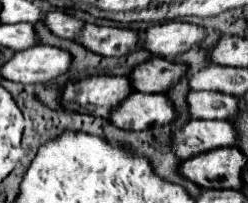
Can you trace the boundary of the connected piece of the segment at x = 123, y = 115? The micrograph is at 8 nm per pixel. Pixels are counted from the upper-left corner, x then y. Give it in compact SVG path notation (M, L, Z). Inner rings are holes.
M131 92L115 114L109 116L109 122L123 130L147 130L155 126L169 124L175 118L175 110L165 94L141 94Z

